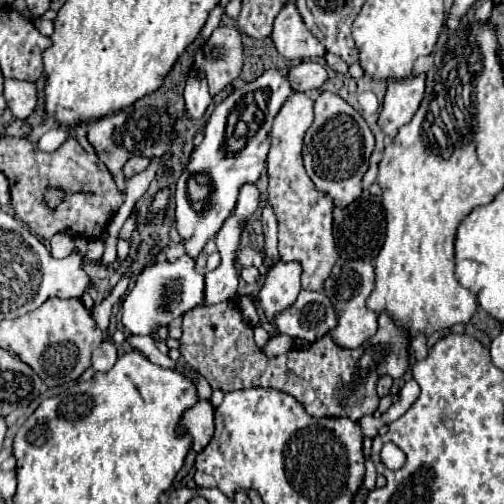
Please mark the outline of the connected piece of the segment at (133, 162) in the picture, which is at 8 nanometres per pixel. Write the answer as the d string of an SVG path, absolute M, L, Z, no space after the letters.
M131 157L131 159L123 165L123 173L125 173L125 177L129 179L131 175L145 171L145 169L149 167L149 163L151 163L151 159L147 159L147 157Z

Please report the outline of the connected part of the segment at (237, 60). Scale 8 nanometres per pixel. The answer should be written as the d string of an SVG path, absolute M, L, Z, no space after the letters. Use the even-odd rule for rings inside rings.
M229 25L217 27L207 45L201 45L197 51L193 65L205 73L211 95L223 91L239 77L243 67L243 43L239 31Z

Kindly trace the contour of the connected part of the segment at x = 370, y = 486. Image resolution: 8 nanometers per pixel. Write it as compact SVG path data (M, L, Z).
M367 458L365 460L365 478L362 483L362 486L364 486L368 491L372 491L376 487L376 479L377 479L377 471L376 467L371 461L370 458Z

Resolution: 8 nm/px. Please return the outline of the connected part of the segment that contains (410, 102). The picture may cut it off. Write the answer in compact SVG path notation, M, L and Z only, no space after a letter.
M425 73L399 81L389 81L379 117L381 129L387 135L395 137L397 131L403 125L407 125L415 115L423 95L425 95Z

